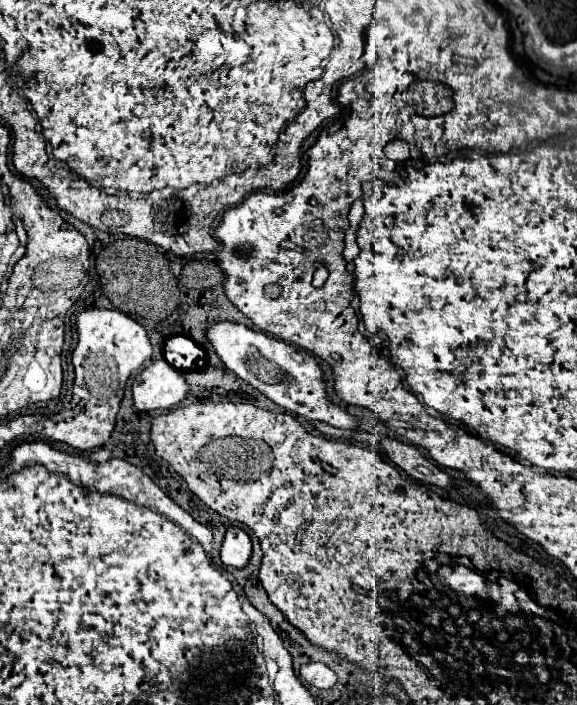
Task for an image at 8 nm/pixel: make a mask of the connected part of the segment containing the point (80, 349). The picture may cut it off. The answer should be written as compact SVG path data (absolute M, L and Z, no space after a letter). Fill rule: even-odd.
M90 308L78 314L78 346L72 352L75 379L73 396L88 400L84 412L76 414L68 426L69 446L79 450L92 450L106 444L116 426L116 416L124 396L124 384L132 370L138 370L152 358L152 344L146 330L120 310Z

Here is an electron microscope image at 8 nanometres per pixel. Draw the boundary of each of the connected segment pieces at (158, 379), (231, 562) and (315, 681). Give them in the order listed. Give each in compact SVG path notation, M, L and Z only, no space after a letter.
M152 362L134 380L132 394L138 410L170 410L188 398L190 386L168 362Z
M230 528L226 532L226 538L220 550L222 562L232 568L244 568L250 562L250 556L252 556L250 536L242 528Z
M308 664L300 668L300 678L316 688L332 688L336 684L336 674L326 664Z

